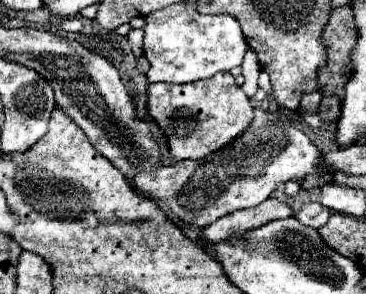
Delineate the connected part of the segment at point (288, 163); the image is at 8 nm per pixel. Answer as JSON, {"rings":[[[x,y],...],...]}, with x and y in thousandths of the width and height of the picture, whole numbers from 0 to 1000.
{"rings":[[[702,361],[691,415],[620,497],[587,510],[566,537],[489,544],[462,565],[434,565],[423,585],[380,585],[363,605],[363,639],[451,680],[478,741],[560,776],[642,714],[713,694],[784,612],[872,592],[883,592],[877,510],[844,463],[757,381]]]}

